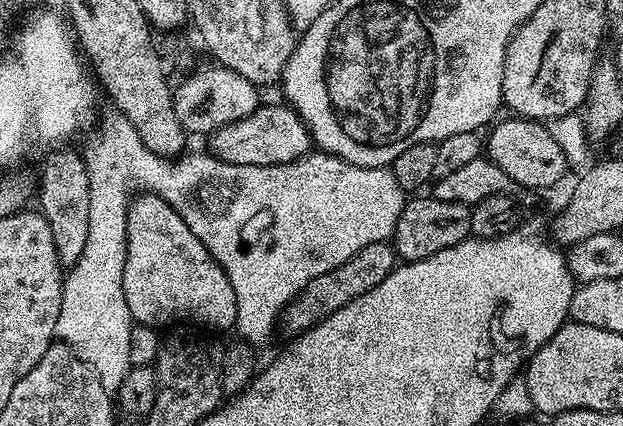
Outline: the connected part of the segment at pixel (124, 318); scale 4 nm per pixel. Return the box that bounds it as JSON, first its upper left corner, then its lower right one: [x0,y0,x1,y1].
[56,105,406,393]

